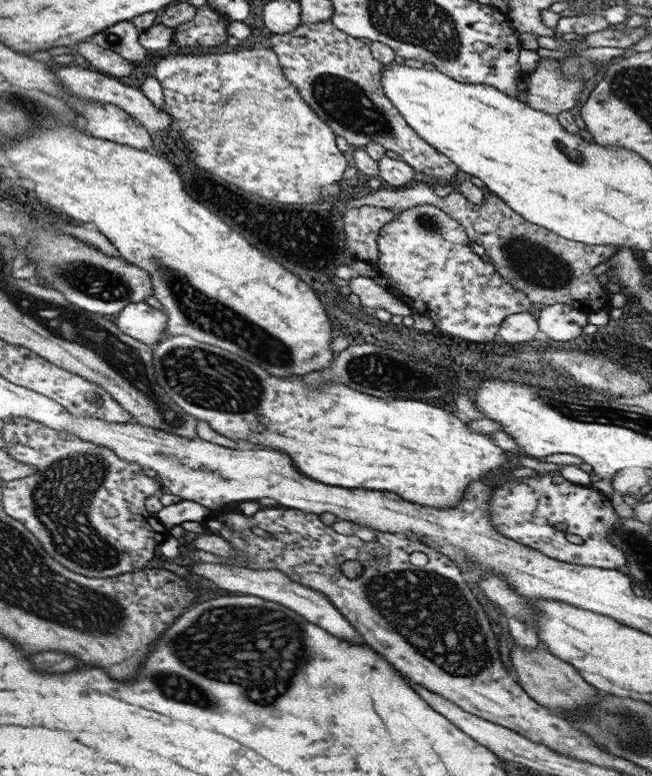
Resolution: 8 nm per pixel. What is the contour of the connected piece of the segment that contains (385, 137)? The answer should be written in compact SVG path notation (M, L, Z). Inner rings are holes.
M331 22L300 23L288 34L271 34L269 43L285 80L297 90L309 109L327 123L335 136L346 140L351 149L377 142L385 150L399 154L401 161L413 170L446 183L455 182L457 165L421 139L385 97L379 81L379 72L385 70L385 65L372 58L369 46L360 39L345 35Z

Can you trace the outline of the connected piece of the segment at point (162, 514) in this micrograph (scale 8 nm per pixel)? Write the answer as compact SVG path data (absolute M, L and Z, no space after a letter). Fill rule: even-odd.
M181 499L177 503L163 506L155 514L155 521L169 530L171 527L181 524L181 522L203 523L209 512L210 509L205 508L205 506Z

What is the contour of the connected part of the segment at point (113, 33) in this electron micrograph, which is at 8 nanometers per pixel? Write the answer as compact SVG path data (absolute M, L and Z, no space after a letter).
M117 22L109 28L103 28L89 42L101 46L101 49L116 52L123 59L136 64L145 59L148 53L138 42L140 33L140 30L129 22Z

